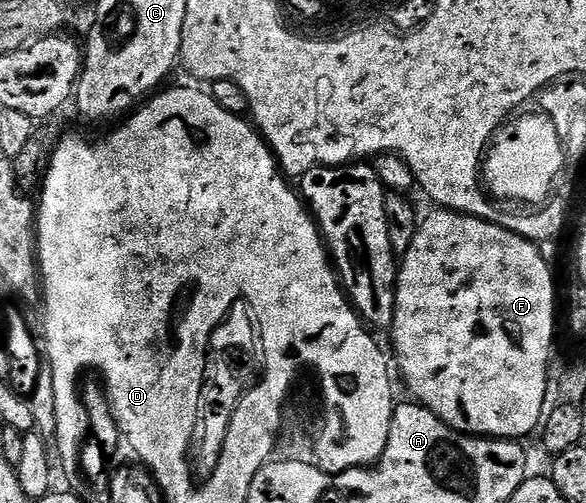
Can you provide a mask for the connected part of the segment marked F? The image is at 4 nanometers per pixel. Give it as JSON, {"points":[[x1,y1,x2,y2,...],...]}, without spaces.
{"points":[[431,210,419,222,419,229,413,238,413,246,401,258,395,277,395,317,389,329,391,344,395,347,393,360,397,372,403,375,407,388,414,399,428,408,441,422,453,430,464,432,467,436,486,436,496,440,518,441,519,436,527,436,538,429,542,402,545,399,547,364,553,357,551,343,555,340,555,280,551,277,552,265,541,258,538,247,516,232,502,228,488,220,476,216,466,216,463,212,450,210]]}

